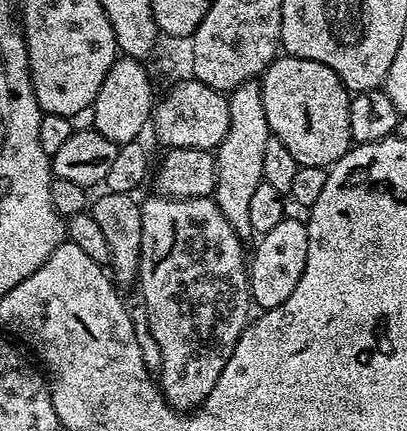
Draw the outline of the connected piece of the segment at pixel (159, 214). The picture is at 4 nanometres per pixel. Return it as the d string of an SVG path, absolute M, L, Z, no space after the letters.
M153 195L140 204L142 233L136 284L142 287L146 324L158 347L158 360L162 363L160 391L171 408L193 410L206 401L208 394L212 394L216 378L220 378L228 358L232 358L232 350L240 334L246 329L252 309L248 264L244 256L242 260L238 233L226 221L224 214L220 214L213 199L201 196L177 200L175 196Z

